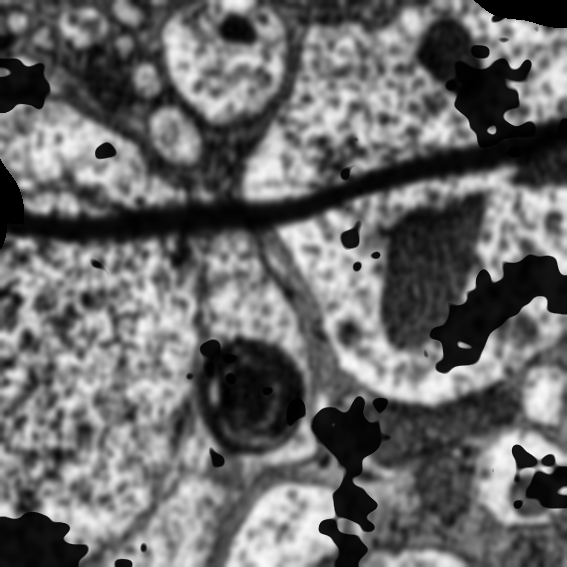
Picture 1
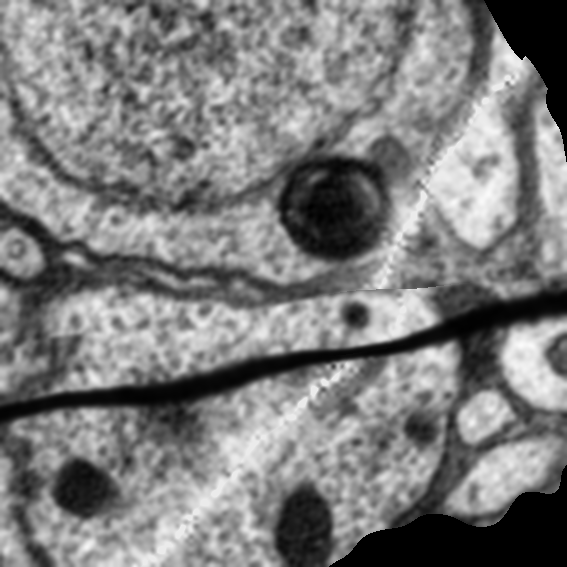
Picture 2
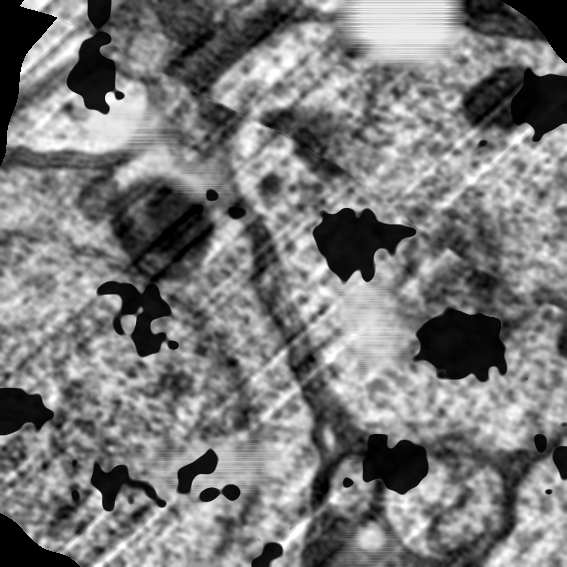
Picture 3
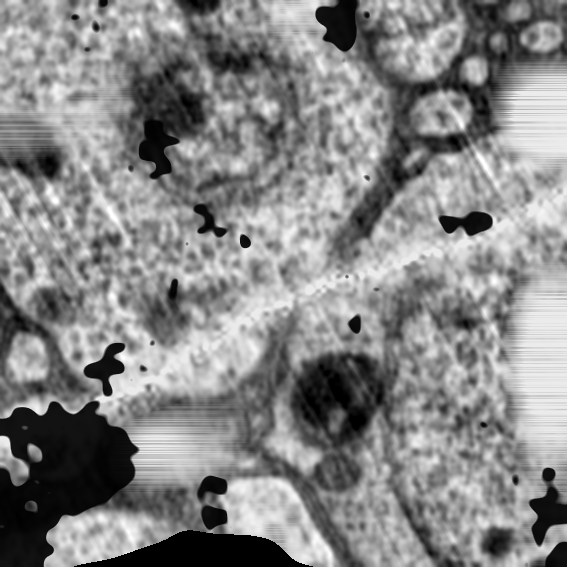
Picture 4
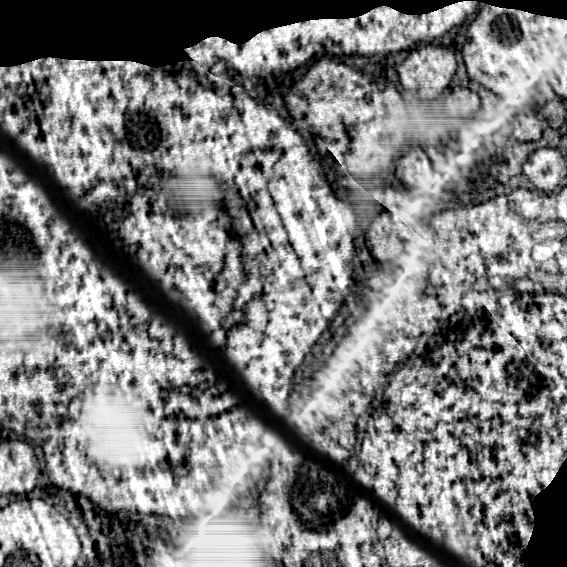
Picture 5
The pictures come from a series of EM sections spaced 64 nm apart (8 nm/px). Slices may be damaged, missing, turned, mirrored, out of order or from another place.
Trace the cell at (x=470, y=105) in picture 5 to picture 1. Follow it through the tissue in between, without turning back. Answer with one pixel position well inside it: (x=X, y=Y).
(x=128, y=12)

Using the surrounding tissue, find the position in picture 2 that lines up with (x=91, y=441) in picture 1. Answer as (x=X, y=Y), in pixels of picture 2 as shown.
(x=311, y=38)

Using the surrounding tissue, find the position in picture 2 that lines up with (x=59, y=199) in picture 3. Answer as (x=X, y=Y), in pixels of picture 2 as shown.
(x=404, y=123)

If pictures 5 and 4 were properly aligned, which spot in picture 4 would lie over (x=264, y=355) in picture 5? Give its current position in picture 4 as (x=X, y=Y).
(x=316, y=215)

